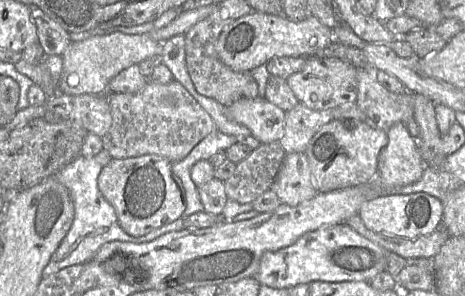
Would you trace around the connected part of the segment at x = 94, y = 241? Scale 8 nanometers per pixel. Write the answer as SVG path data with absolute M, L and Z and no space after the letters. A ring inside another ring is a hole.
M79 156L72 163L67 165L62 171L57 174L57 178L69 191L74 203L74 219L70 229L61 241L56 251L51 256L47 266L43 270L43 276L50 276L66 268L77 264L83 264L93 260L95 254L102 245L111 241L124 241L141 243L141 241L134 241L134 236L127 234L119 225L116 212L113 206L104 198L98 187L98 177L102 170L100 164L96 162L96 158L85 158Z

